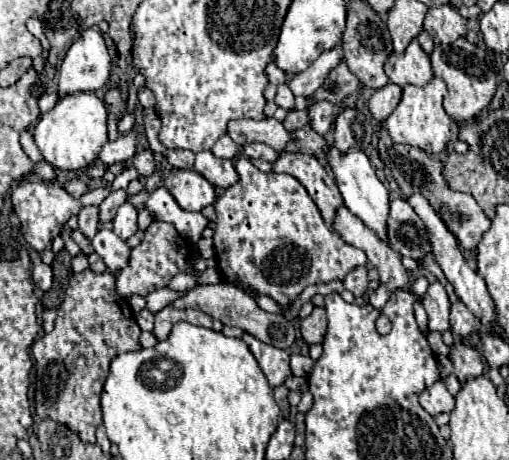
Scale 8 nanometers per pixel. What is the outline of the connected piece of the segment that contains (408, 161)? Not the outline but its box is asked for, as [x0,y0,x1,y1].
[377,126,491,250]

